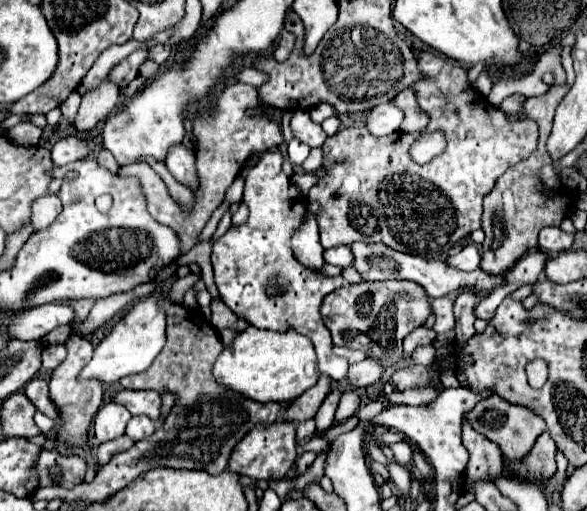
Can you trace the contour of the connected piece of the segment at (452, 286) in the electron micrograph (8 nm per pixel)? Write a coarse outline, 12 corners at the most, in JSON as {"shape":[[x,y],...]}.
{"shape":[[383,243],[347,245],[363,281],[407,279],[429,297],[477,289],[503,275],[399,253]]}

